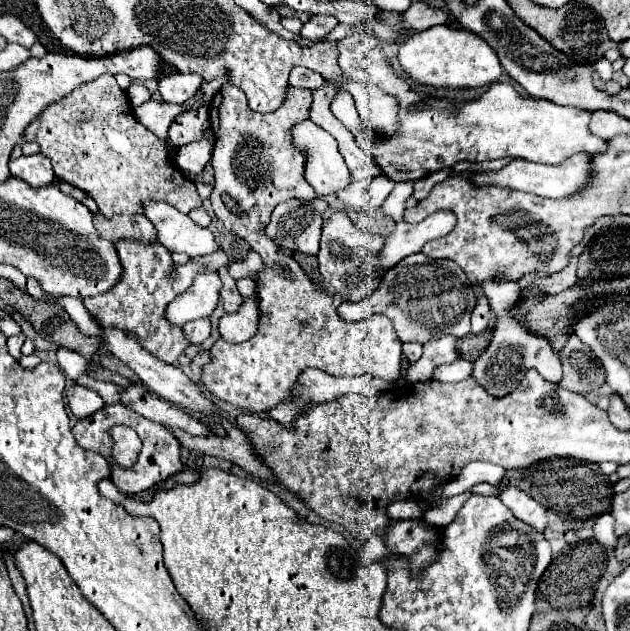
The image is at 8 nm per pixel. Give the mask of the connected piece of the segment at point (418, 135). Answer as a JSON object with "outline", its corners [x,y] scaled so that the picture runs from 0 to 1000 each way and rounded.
{"outline":[[[567,46],[535,68],[535,81],[535,100],[554,128],[602,135],[608,147],[624,151],[633,163],[633,204],[624,214],[595,208],[583,189],[573,192],[573,208],[560,211],[567,230],[592,249],[624,287],[662,287],[697,268],[719,265],[725,255],[763,258],[773,252],[827,249],[846,258],[884,261],[910,242],[960,239],[960,223],[935,211],[935,176],[890,170],[868,157],[830,154],[808,132],[783,132],[751,160],[706,160],[659,147],[659,141],[617,103],[592,46]]]}

